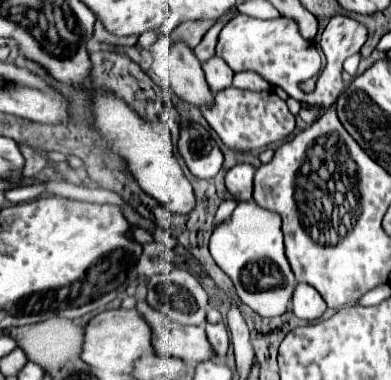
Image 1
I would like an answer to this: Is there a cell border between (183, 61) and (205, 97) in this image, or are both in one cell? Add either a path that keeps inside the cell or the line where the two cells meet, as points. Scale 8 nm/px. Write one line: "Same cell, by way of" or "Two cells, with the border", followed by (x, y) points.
Same cell, by way of (196, 78)

